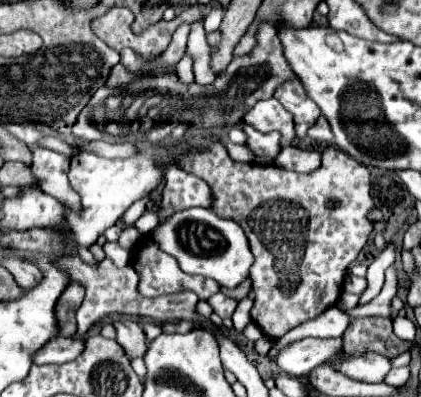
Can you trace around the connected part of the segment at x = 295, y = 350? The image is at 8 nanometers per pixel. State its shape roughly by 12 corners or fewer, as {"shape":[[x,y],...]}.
{"shape":[[303,338],[275,362],[297,378],[325,364],[343,338]]}

